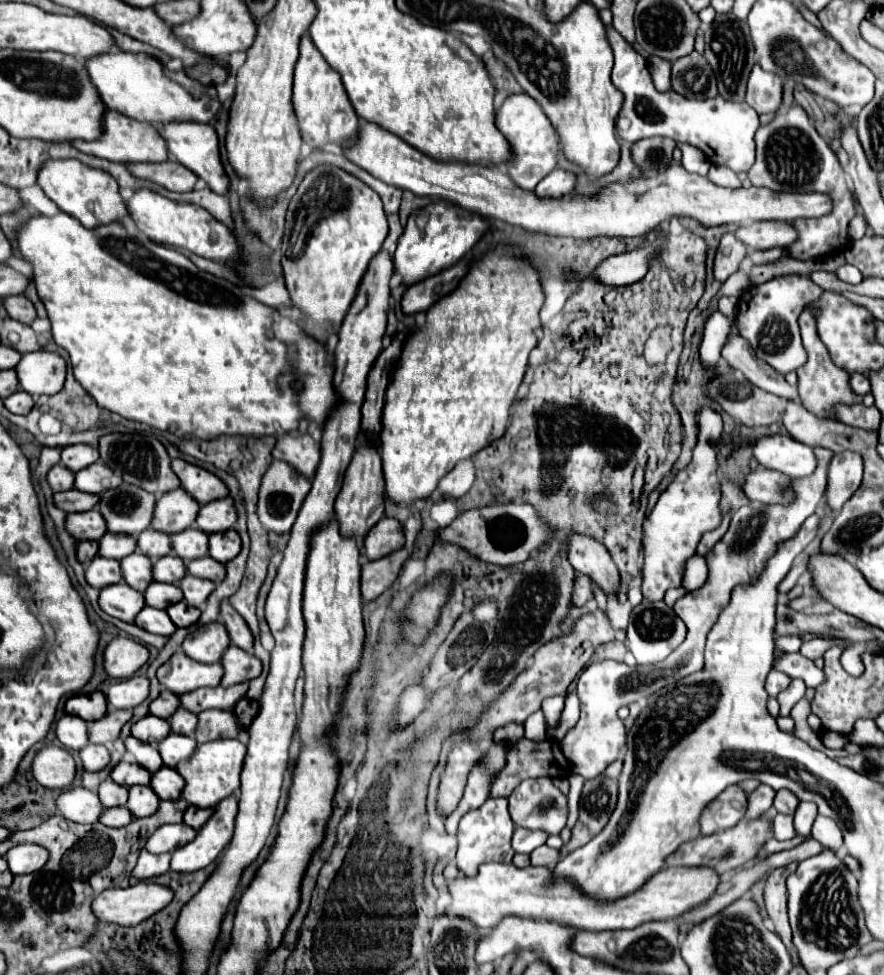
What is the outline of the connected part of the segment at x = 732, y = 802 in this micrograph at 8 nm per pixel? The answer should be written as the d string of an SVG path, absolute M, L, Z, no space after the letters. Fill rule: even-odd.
M740 785L728 787L704 809L700 817L702 835L710 835L734 827L744 817L746 807L748 807L748 797L742 791L742 787Z

